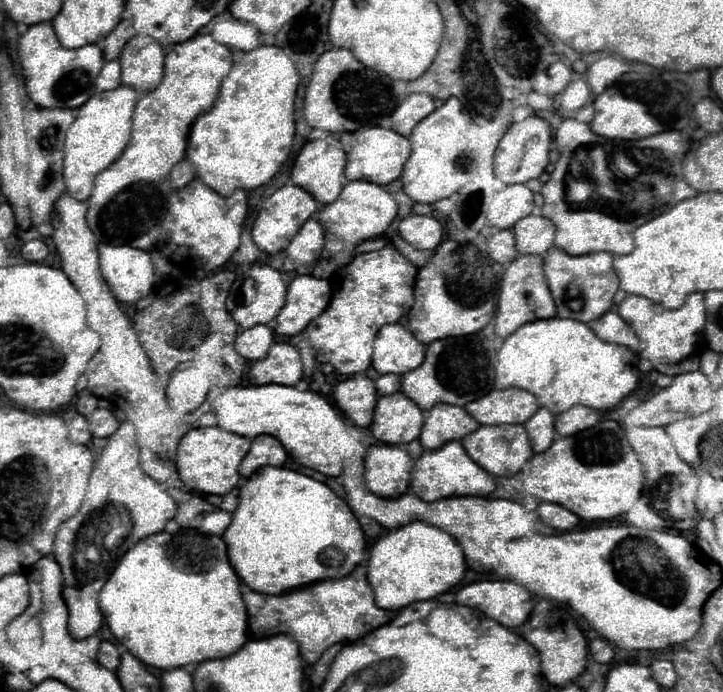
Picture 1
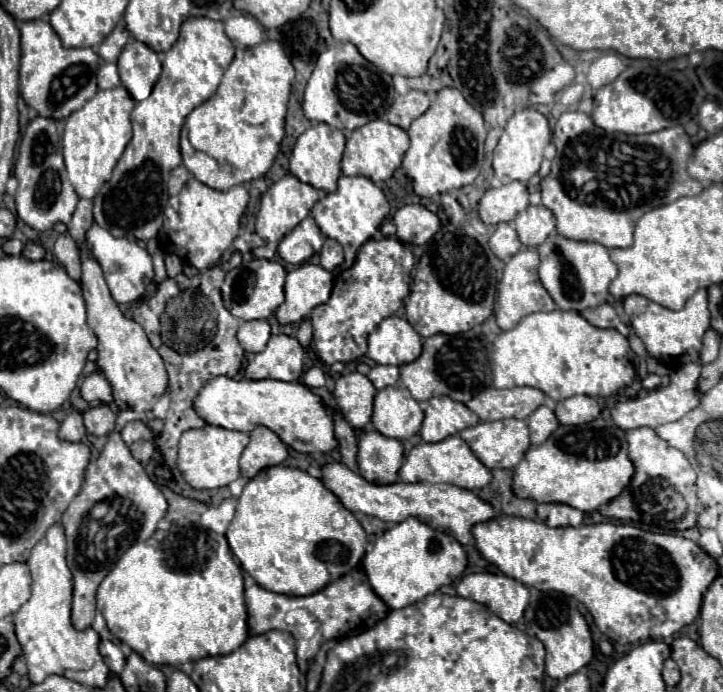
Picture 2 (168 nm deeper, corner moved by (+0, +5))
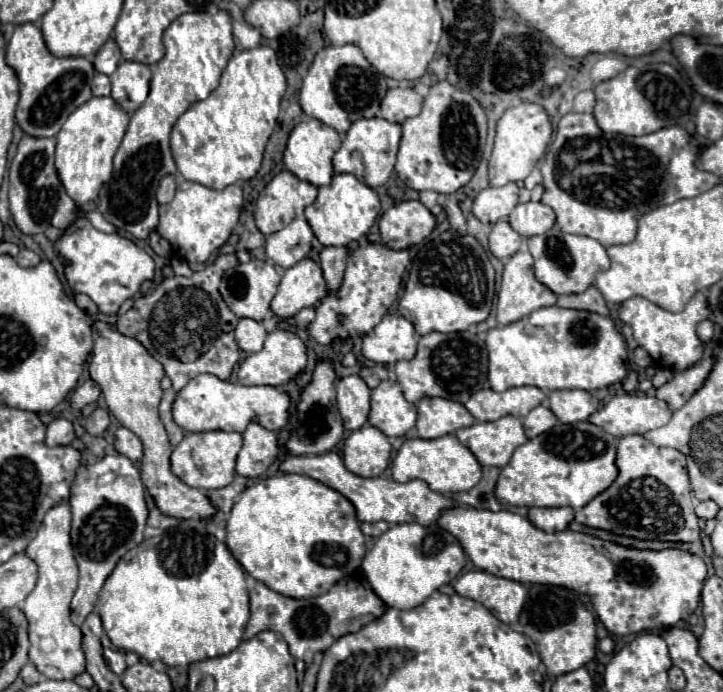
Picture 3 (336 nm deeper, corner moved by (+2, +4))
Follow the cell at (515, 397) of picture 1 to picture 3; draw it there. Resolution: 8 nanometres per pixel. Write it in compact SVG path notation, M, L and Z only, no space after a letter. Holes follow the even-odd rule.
M514 387L504 393L492 389L480 389L472 393L466 409L476 417L476 421L496 421L504 415L526 417L536 405L544 401L546 393L538 387Z

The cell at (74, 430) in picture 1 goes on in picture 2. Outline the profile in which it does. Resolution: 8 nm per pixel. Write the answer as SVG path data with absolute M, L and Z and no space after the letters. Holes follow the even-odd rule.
M72 412L70 416L64 418L64 422L60 424L58 436L60 436L62 440L68 440L68 442L80 442L80 440L86 436L86 428L84 428L84 424L82 424L80 412Z

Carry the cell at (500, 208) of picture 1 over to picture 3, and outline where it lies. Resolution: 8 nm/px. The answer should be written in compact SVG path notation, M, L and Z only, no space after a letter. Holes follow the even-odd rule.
M506 183L502 187L486 187L474 199L474 215L482 223L496 223L506 219L508 213L518 205L518 187L516 183Z

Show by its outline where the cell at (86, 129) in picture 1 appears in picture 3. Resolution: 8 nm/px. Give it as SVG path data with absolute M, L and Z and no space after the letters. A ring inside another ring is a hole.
M92 97L62 125L60 133L56 135L54 167L66 193L76 201L76 205L96 201L102 185L108 183L112 175L112 159L128 127L128 119L128 113L124 113L116 101L112 101L112 97Z

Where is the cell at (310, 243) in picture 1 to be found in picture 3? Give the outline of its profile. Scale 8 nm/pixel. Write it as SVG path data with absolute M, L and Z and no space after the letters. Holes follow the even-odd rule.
M296 217L284 229L266 237L266 257L278 267L292 267L296 261L304 259L312 249L312 229L308 229L308 221L304 217Z

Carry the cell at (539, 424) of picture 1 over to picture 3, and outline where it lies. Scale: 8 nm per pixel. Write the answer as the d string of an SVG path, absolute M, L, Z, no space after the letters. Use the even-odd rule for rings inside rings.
M538 405L538 407L534 407L524 419L520 419L522 421L522 429L524 429L524 433L526 433L526 437L538 437L540 433L546 433L548 429L552 429L556 423L558 423L558 419L556 419L556 415L546 407L546 405Z

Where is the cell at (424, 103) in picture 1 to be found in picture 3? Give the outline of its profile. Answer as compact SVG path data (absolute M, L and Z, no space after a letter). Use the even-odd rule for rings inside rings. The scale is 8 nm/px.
M394 87L386 91L386 97L382 99L382 117L386 121L392 123L402 123L408 117L416 117L416 113L420 113L420 105L422 105L422 97L406 87Z

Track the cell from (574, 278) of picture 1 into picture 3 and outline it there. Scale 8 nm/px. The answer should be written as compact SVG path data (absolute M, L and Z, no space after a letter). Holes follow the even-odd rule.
M556 225L542 235L528 239L528 249L532 253L534 261L534 275L540 283L544 283L548 289L552 289L556 295L562 293L582 293L588 285L592 285L596 273L608 269L610 259L606 255L606 247L600 245L592 237L584 235L570 235L562 233Z

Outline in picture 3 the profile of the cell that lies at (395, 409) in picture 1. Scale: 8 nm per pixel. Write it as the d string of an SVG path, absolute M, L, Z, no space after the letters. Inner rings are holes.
M382 381L372 389L368 421L388 437L402 437L416 425L416 405L408 403L396 381Z

